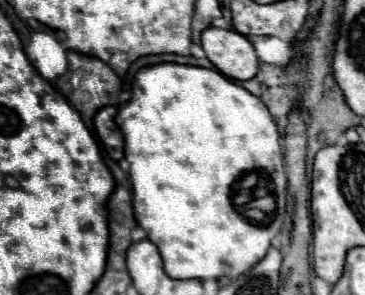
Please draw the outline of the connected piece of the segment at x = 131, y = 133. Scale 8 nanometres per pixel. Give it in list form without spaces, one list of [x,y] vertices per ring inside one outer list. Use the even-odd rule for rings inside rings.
[[[159,63],[137,71],[131,99],[117,113],[117,125],[125,135],[125,157],[131,163],[129,177],[133,183],[135,219],[147,231],[149,239],[161,247],[165,271],[169,271],[173,279],[237,277],[249,271],[257,259],[265,257],[265,251],[271,247],[271,239],[283,227],[285,215],[285,207],[275,207],[273,185],[279,205],[283,205],[287,179],[283,175],[277,125],[259,97],[241,85],[231,83],[215,69]],[[251,209],[261,209],[265,217],[249,217]]]

